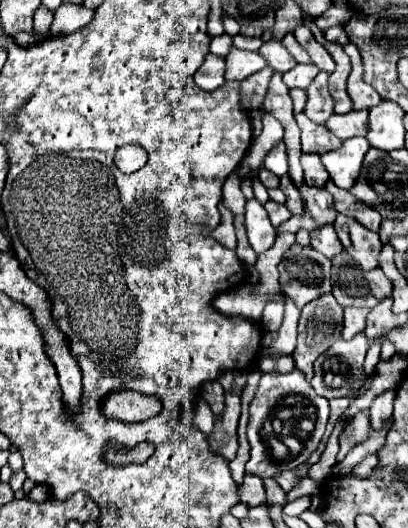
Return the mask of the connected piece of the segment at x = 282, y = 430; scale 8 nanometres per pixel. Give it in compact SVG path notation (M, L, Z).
M300 369L276 375L264 373L256 397L250 403L248 441L252 451L250 461L246 463L246 471L266 479L302 465L318 447L324 435L328 413L328 399L316 395Z

